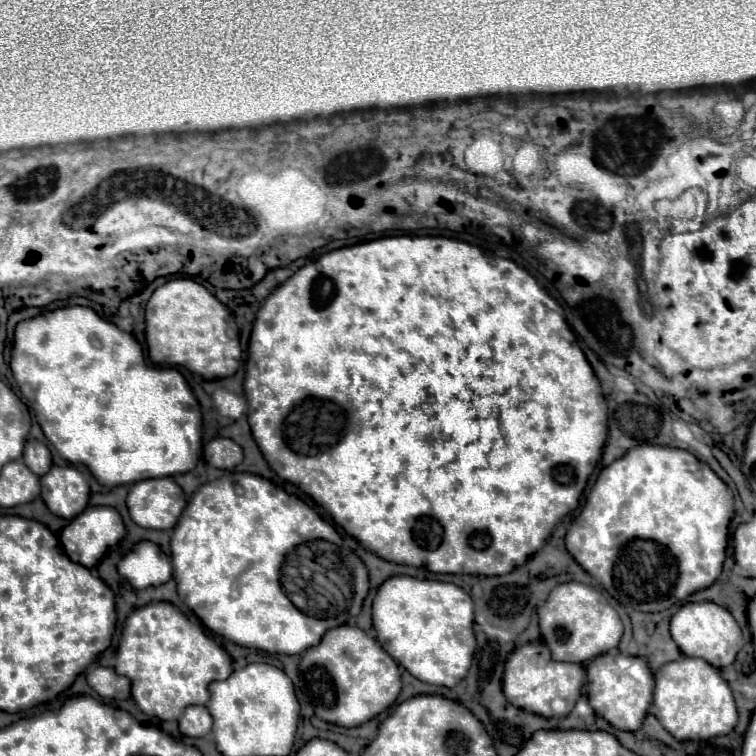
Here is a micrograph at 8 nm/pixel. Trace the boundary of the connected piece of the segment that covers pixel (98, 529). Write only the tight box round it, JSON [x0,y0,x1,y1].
[60,506,124,568]

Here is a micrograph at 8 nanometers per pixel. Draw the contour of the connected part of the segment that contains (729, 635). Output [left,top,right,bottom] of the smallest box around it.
[670,602,742,668]

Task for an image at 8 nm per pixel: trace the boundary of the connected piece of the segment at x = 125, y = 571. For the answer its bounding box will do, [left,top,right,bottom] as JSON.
[118,540,172,590]

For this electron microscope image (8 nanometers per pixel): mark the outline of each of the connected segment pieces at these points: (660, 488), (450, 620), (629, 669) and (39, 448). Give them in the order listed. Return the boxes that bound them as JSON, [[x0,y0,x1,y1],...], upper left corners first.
[[566,446,732,612],[372,576,476,686],[584,652,652,730],[22,440,52,476]]

